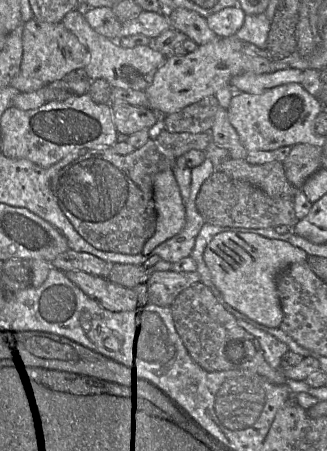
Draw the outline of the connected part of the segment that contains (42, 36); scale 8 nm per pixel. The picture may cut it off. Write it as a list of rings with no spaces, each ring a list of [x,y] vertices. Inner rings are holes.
[[[35,18],[25,22],[23,24],[22,48],[20,74],[27,78],[38,79],[45,84],[59,81],[77,69],[84,69],[89,58],[86,45],[62,22],[48,23]]]

